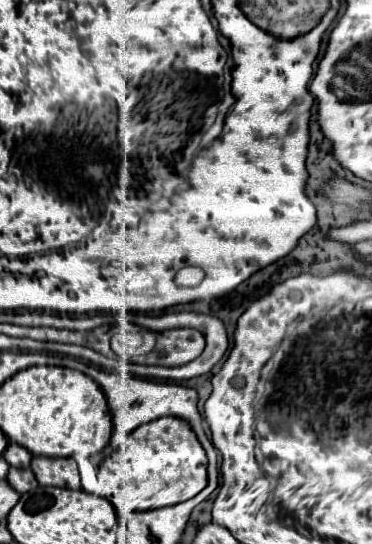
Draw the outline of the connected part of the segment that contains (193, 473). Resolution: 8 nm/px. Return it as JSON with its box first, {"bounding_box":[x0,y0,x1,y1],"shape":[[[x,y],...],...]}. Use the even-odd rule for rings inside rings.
{"bounding_box":[97,417,207,519],"shape":[[[161,417],[157,421],[141,425],[123,443],[119,443],[113,455],[101,463],[97,477],[101,485],[101,497],[109,499],[115,505],[119,517],[127,519],[127,515],[133,511],[169,507],[195,497],[207,485],[207,457],[201,443],[193,435],[191,427],[183,419]]]}

